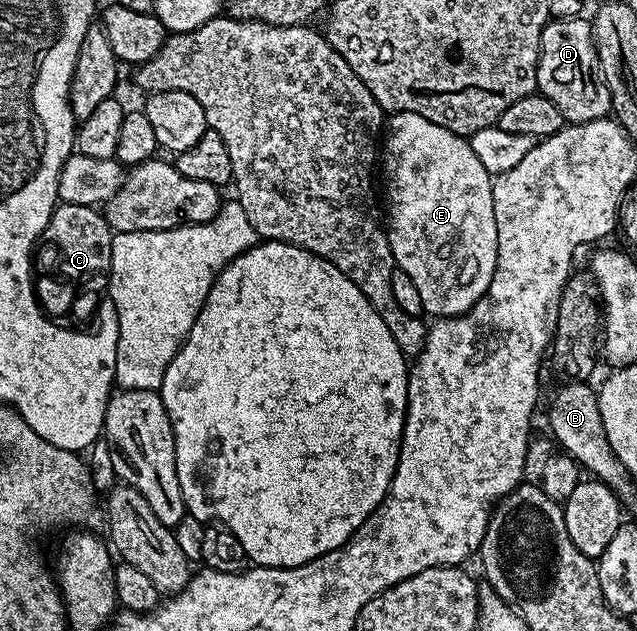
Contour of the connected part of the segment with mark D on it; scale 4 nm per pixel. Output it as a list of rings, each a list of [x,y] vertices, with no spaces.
[[[585,16],[554,18],[543,28],[537,61],[537,89],[565,117],[566,123],[590,122],[611,114],[611,92],[601,74],[600,60],[593,44],[593,28]]]

